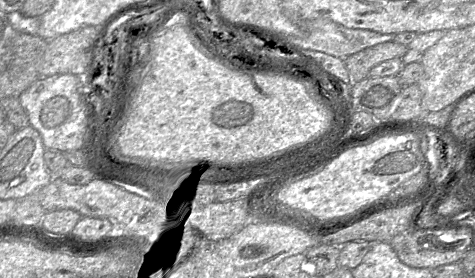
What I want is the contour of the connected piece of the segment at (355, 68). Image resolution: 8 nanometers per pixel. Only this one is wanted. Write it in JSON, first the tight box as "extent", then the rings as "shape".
{"extent":[344,41,407,84],"shape":[[[389,41],[368,47],[344,59],[351,84],[355,84],[368,77],[369,71],[381,62],[403,57],[407,46],[396,41]]]}

